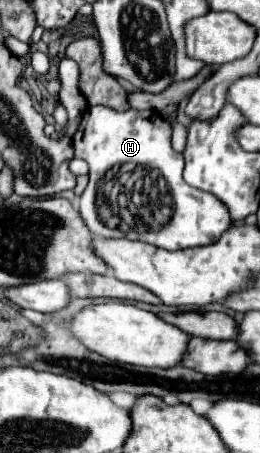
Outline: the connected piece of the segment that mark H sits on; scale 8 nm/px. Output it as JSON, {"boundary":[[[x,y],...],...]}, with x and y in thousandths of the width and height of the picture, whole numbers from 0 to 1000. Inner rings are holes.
{"boundary":[[[346,234],[323,247],[315,274],[277,305],[285,349],[315,349],[346,366],[346,402],[308,433],[308,472],[362,521],[538,530],[638,552],[700,552],[746,543],[800,543],[831,534],[885,499],[892,481],[877,455],[777,424],[700,393],[708,349],[654,322],[654,274],[615,260],[600,243],[492,243],[446,247],[415,234]]]}

